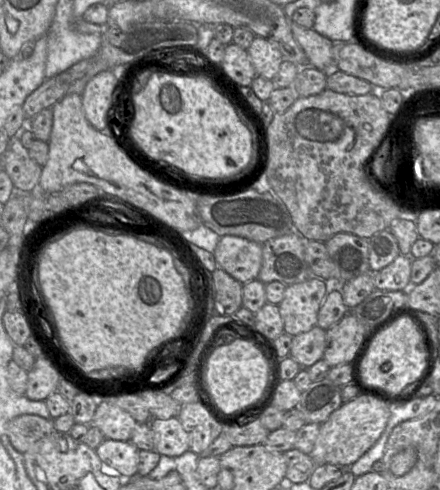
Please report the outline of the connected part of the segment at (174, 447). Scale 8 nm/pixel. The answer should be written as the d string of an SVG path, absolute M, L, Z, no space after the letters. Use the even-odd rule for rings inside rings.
M178 417L153 418L150 422L154 449L160 455L177 457L190 450L189 435Z

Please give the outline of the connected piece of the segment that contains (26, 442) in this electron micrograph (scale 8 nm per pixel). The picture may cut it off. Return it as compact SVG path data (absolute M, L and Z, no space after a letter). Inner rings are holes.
M24 414L7 423L7 434L14 448L25 453L35 442L55 431L54 419Z

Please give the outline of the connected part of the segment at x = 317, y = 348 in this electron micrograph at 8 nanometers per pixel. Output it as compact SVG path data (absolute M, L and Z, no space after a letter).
M319 326L292 337L290 357L301 368L309 368L318 360L323 359L326 347L326 330Z

